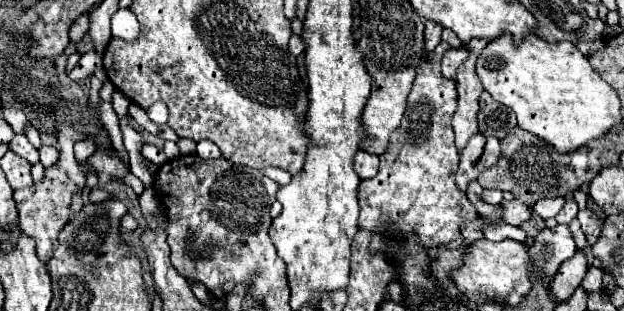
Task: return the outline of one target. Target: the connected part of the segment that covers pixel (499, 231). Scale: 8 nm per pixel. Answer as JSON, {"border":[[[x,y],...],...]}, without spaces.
{"border":[[[496,223],[496,225],[486,227],[484,237],[494,239],[494,241],[500,241],[500,239],[506,239],[506,237],[512,237],[512,239],[522,241],[522,243],[528,241],[528,235],[520,227],[514,227],[514,225],[508,225],[508,223]]]}

